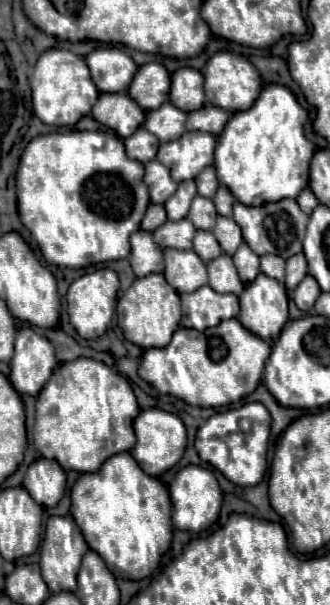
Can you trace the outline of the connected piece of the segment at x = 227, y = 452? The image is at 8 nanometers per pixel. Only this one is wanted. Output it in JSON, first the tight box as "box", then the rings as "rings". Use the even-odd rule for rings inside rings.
{"box":[196,403,270,487],"rings":[[[246,403],[238,409],[212,415],[196,433],[196,451],[202,461],[216,467],[228,481],[248,487],[262,481],[266,473],[266,449],[270,437],[270,413],[262,403]]]}

